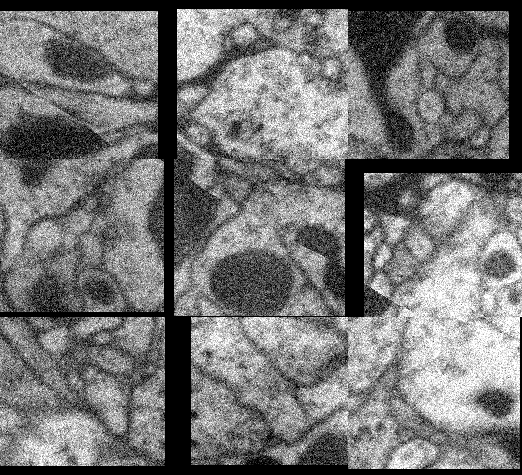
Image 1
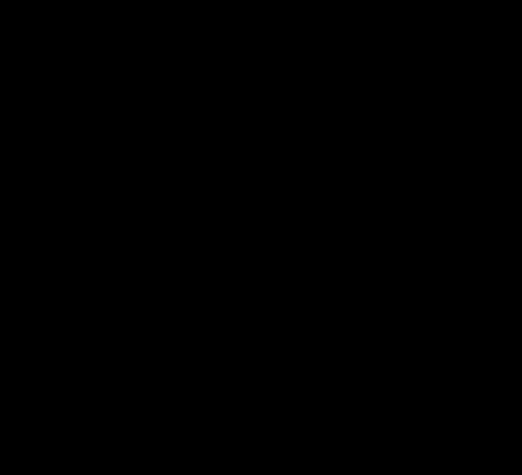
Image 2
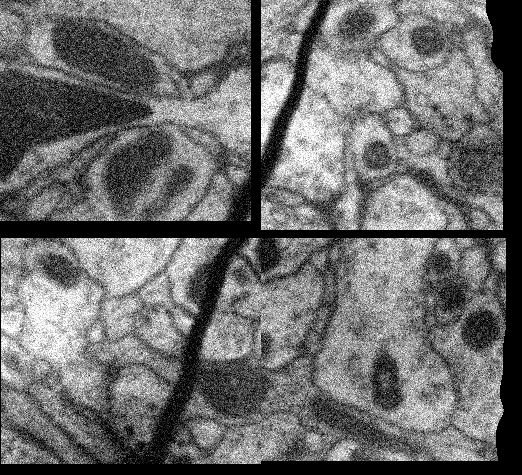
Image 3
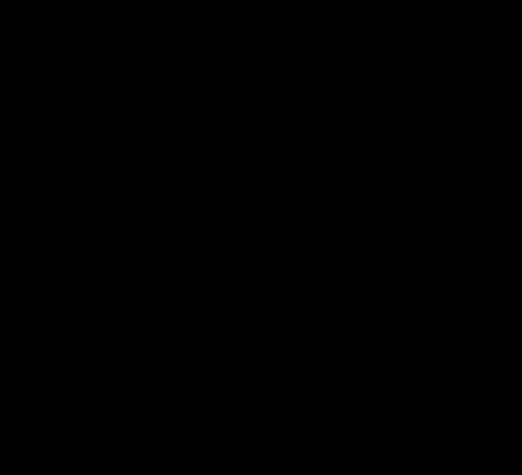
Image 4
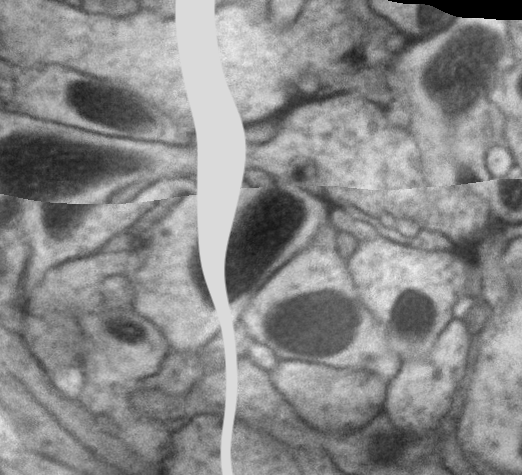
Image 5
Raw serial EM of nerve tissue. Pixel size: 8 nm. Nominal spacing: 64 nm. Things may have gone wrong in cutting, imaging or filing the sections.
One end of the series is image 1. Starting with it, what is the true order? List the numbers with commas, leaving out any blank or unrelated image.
1, 5, 3

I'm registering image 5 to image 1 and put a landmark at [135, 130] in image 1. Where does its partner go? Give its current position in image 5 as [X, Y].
[167, 176]

